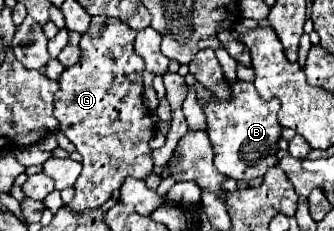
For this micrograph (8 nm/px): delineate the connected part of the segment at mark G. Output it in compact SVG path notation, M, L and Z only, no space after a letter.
M92 17L90 29L80 39L80 61L60 75L54 117L60 121L60 131L84 157L84 169L74 183L74 199L68 203L74 213L100 207L126 177L144 179L154 169L148 147L154 121L142 99L144 61L134 53L134 37L136 31L116 17Z

